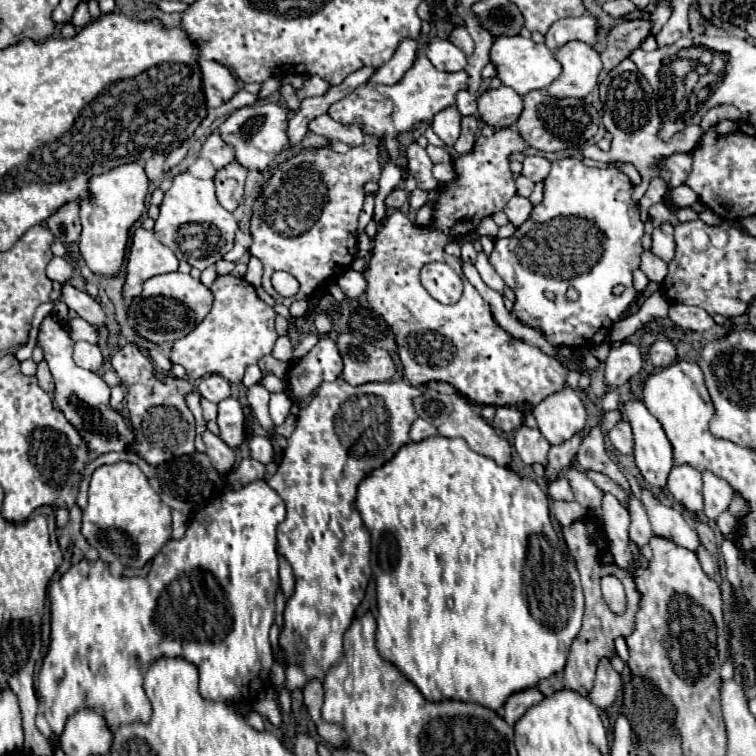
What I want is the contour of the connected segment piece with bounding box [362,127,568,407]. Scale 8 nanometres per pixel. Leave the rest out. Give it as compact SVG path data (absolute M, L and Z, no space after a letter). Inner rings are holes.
M510 127L494 131L492 137L480 135L470 153L452 161L456 177L450 183L438 185L438 201L432 207L434 217L429 226L415 225L406 213L396 211L382 221L380 231L374 237L370 261L362 271L368 283L366 299L394 333L404 375L412 385L446 381L472 403L496 407L510 407L522 401L536 405L546 395L562 391L566 385L568 369L558 359L508 335L494 321L488 303L476 287L464 277L460 257L444 251L444 247L459 236L475 232L484 217L502 211L516 195L510 155L524 149L524 139ZM432 261L450 265L464 279L460 301L444 305L432 299L420 285L420 269Z

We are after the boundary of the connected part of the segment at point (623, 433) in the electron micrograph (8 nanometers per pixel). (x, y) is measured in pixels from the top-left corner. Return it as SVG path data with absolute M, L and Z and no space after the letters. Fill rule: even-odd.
M620 421L618 425L614 425L608 433L612 445L622 453L622 455L632 455L634 451L634 439L632 439L632 431L630 431L630 423Z

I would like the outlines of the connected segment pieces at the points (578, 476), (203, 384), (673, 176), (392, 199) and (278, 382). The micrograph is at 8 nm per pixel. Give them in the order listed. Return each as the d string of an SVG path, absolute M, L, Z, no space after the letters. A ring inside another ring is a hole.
M568 469L560 477L566 477L570 481L574 497L576 497L578 503L590 503L590 505L600 505L602 503L604 493L584 473L580 473L576 469Z
M206 375L198 383L198 393L212 403L220 403L232 395L232 387L222 375Z
M674 153L664 161L660 177L668 183L668 187L678 187L686 181L690 171L692 171L692 155Z
M396 187L396 189L390 191L390 195L386 197L386 207L392 209L392 211L394 211L394 209L402 209L406 201L408 201L408 193L406 193L404 189Z
M269 374L259 381L270 393L280 392L284 389L284 381L273 374Z

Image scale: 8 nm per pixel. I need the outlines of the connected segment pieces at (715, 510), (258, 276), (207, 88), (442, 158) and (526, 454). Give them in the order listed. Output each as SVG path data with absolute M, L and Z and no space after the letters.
M704 471L702 477L704 477L704 515L708 519L718 519L718 515L724 513L730 501L734 499L734 491L724 479L716 477L710 471Z
M252 255L250 257L250 263L248 263L248 273L246 273L246 277L244 277L250 285L254 285L254 287L260 287L260 283L262 283L262 263Z
M198 59L198 67L202 71L202 91L206 95L208 107L222 105L238 91L238 83L234 75L224 65L216 61Z
M428 145L428 147L426 147L426 151L428 151L428 157L430 157L434 163L448 163L448 161L450 161L450 155L448 155L442 147Z
M522 425L516 431L514 449L518 451L518 455L522 457L522 461L526 465L532 465L536 461L542 463L542 465L546 465L546 457L548 457L550 443L546 443L546 439L542 437L542 433L538 429L530 429L530 427Z

